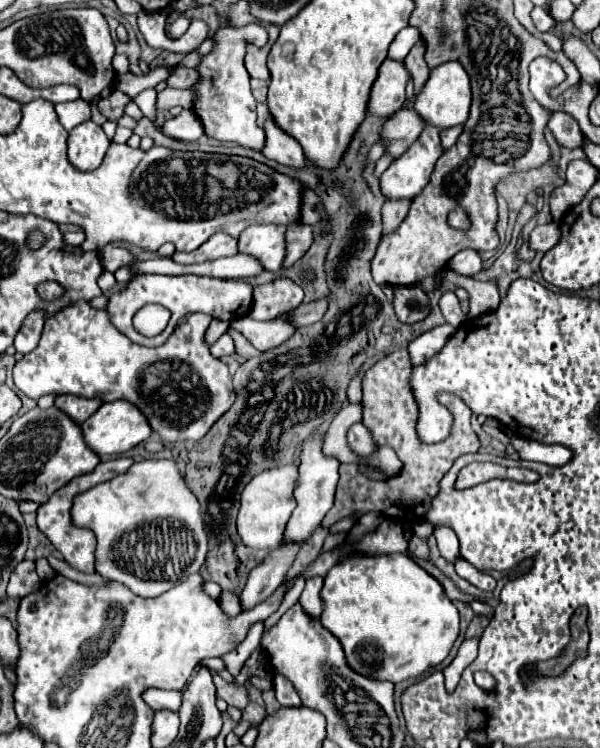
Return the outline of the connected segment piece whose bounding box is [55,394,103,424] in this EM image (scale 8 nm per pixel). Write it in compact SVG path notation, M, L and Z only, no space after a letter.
M61 394L55 400L55 406L61 408L65 414L69 414L77 424L83 424L93 412L99 410L103 402L97 398L81 398L81 396L69 396Z

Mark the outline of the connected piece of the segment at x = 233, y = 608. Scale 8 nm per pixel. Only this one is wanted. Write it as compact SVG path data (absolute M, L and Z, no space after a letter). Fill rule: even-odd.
M221 592L221 596L219 596L217 602L219 602L221 610L223 610L227 616L237 616L237 614L241 612L239 598L237 594L233 594L233 592Z

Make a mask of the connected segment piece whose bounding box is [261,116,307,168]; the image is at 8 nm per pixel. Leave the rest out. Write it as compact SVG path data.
M271 116L265 124L265 134L267 134L267 142L265 142L265 148L261 150L265 154L265 158L275 160L283 166L291 166L291 168L307 166L305 154L303 154L299 142L295 138L291 138L289 134L285 134L281 128L277 128Z

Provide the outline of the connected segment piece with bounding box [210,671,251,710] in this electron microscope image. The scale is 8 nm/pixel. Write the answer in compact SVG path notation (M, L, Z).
M210 671L213 677L213 682L217 686L217 696L221 700L225 700L229 706L235 706L239 710L243 710L247 706L247 702L251 702L249 698L249 690L245 684L231 684L231 682L225 682L219 674L214 671Z

